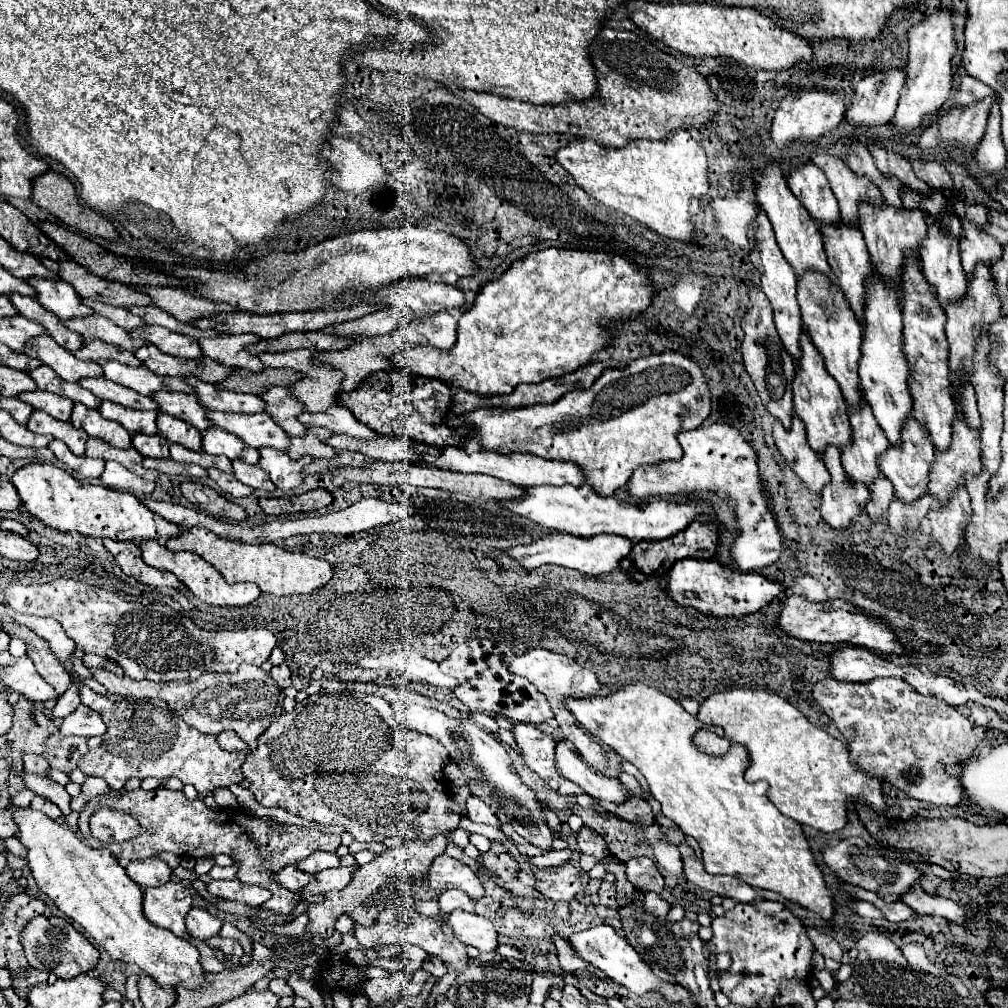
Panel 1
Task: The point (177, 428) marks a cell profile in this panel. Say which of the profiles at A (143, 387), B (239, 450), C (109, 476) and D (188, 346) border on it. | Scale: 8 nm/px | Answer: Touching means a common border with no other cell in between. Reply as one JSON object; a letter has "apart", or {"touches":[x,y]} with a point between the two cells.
{"A":"apart","B":{"touches":[202,441]},"C":"apart","D":"apart"}

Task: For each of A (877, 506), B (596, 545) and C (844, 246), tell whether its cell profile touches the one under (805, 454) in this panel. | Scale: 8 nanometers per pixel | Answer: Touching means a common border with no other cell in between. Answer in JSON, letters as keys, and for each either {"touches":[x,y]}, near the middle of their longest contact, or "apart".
{"A":"apart","B":"apart","C":"apart"}

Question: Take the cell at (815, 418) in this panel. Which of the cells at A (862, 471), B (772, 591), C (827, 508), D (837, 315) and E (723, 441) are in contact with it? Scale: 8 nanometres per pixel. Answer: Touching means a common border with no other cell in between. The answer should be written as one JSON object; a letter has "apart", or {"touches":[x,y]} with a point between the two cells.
{"A":{"touches":[849,427]},"B":"apart","C":{"touches":[832,446]},"D":{"touches":[825,366]},"E":"apart"}

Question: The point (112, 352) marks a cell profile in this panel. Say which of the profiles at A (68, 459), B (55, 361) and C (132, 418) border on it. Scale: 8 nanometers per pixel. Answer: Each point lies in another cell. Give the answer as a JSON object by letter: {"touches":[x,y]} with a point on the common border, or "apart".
{"A":"apart","B":{"touches":[82,359]},"C":"apart"}

